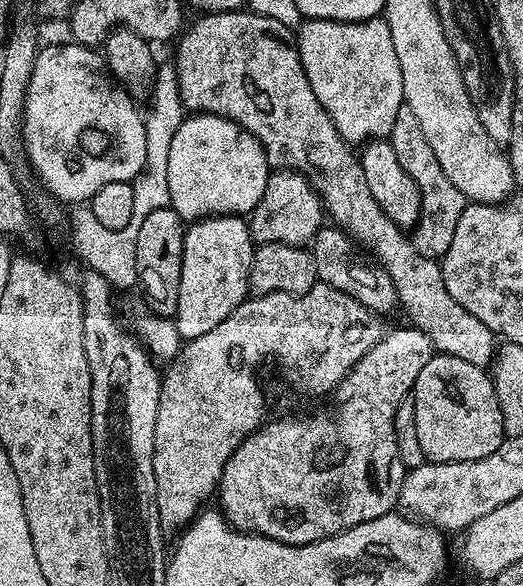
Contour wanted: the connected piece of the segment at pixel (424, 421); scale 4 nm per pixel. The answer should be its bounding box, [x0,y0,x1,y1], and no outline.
[413,354,505,464]

